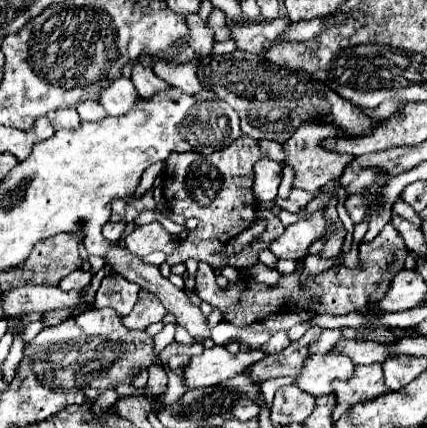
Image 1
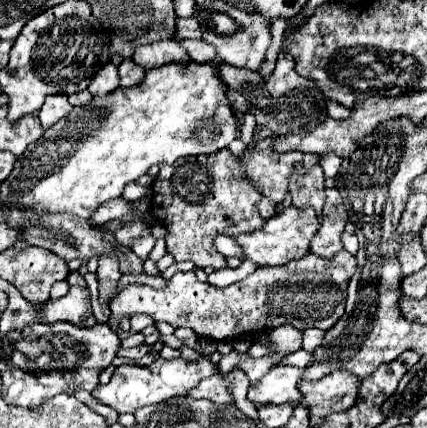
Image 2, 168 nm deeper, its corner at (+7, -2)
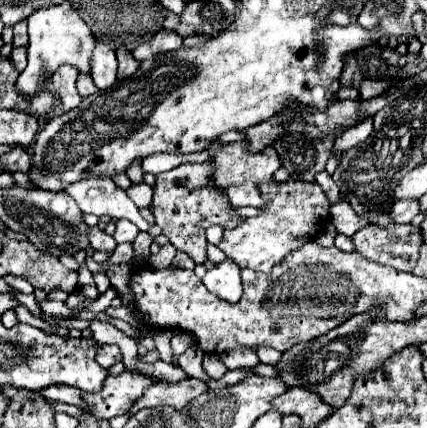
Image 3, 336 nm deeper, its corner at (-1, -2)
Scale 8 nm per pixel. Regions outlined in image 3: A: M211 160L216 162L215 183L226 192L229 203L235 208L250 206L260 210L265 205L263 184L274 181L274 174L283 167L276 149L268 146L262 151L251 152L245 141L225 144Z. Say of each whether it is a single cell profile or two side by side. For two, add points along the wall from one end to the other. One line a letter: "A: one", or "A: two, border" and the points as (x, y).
A: one

